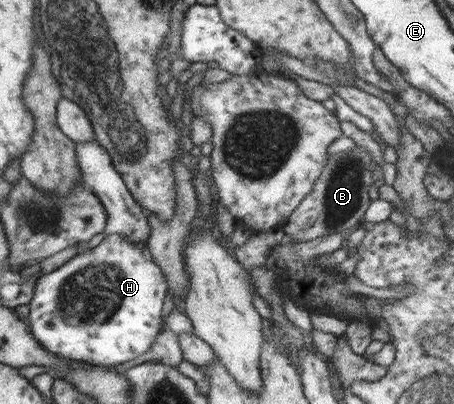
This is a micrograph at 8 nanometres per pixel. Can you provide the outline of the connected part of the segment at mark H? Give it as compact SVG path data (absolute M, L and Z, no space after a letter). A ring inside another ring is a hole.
M110 234L106 235L96 247L78 253L69 259L65 265L60 266L48 274L41 275L40 278L38 278L37 283L35 284L34 296L31 297L29 304L30 313L26 318L26 322L28 323L28 326L31 327L33 336L39 340L44 348L47 348L53 354L57 354L62 358L90 362L91 364L99 365L100 367L112 367L115 364L122 364L123 362L128 362L128 360L138 358L138 356L144 354L150 346L152 346L156 336L158 336L164 327L162 319L162 304L164 304L164 300L166 300L167 292L168 286L165 274L162 272L159 264L156 264L148 246L133 243L120 234Z

